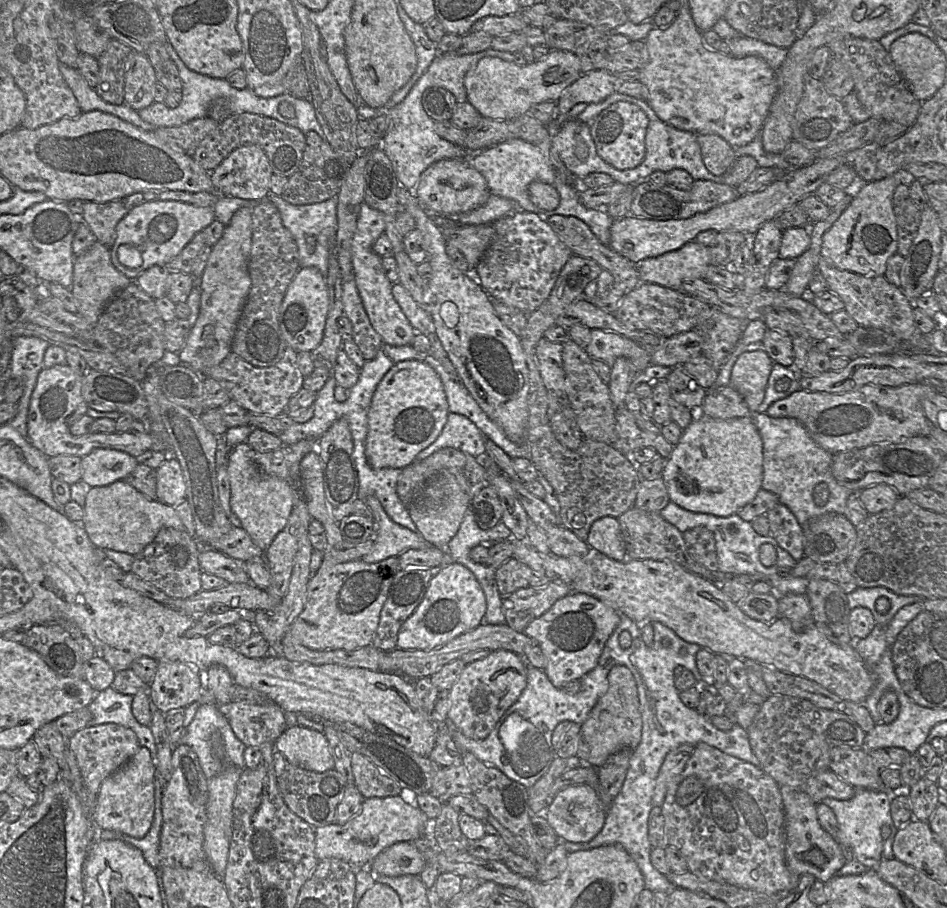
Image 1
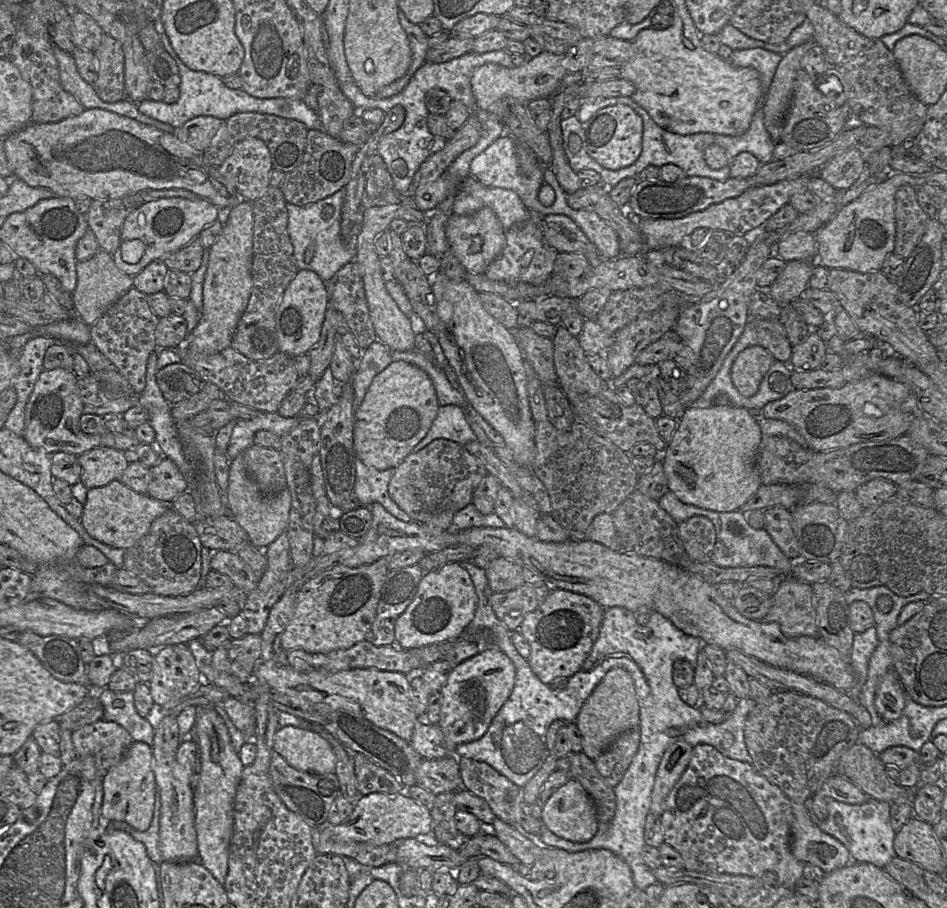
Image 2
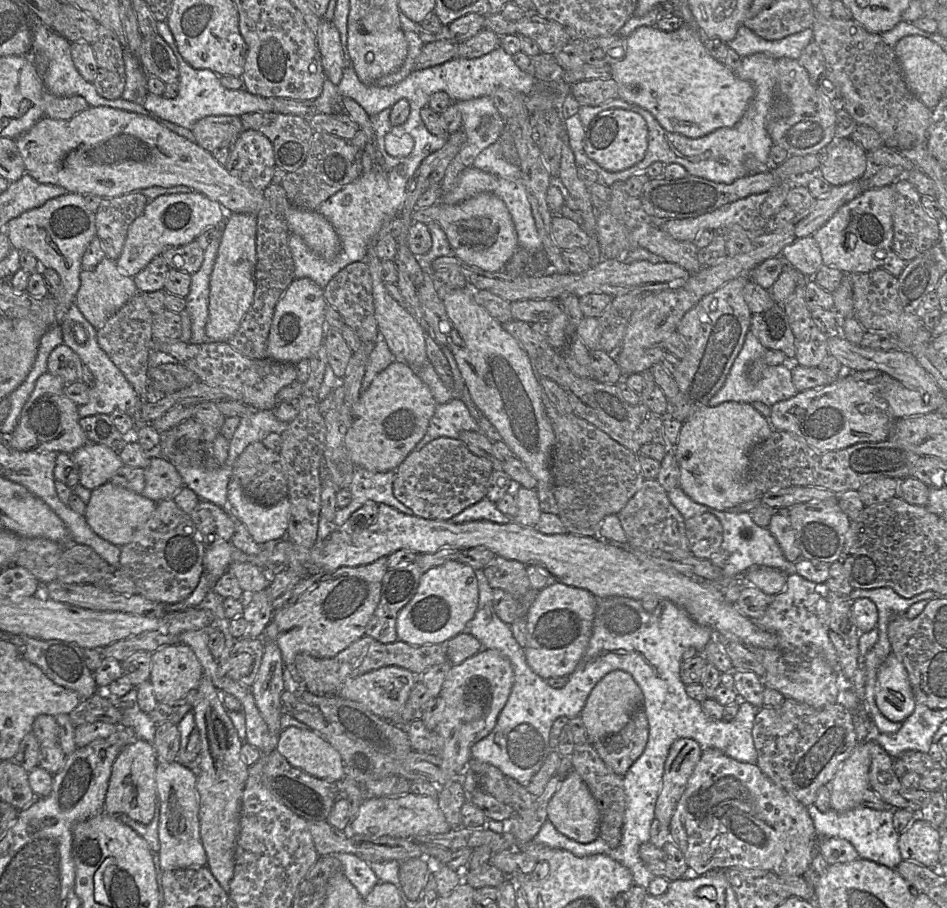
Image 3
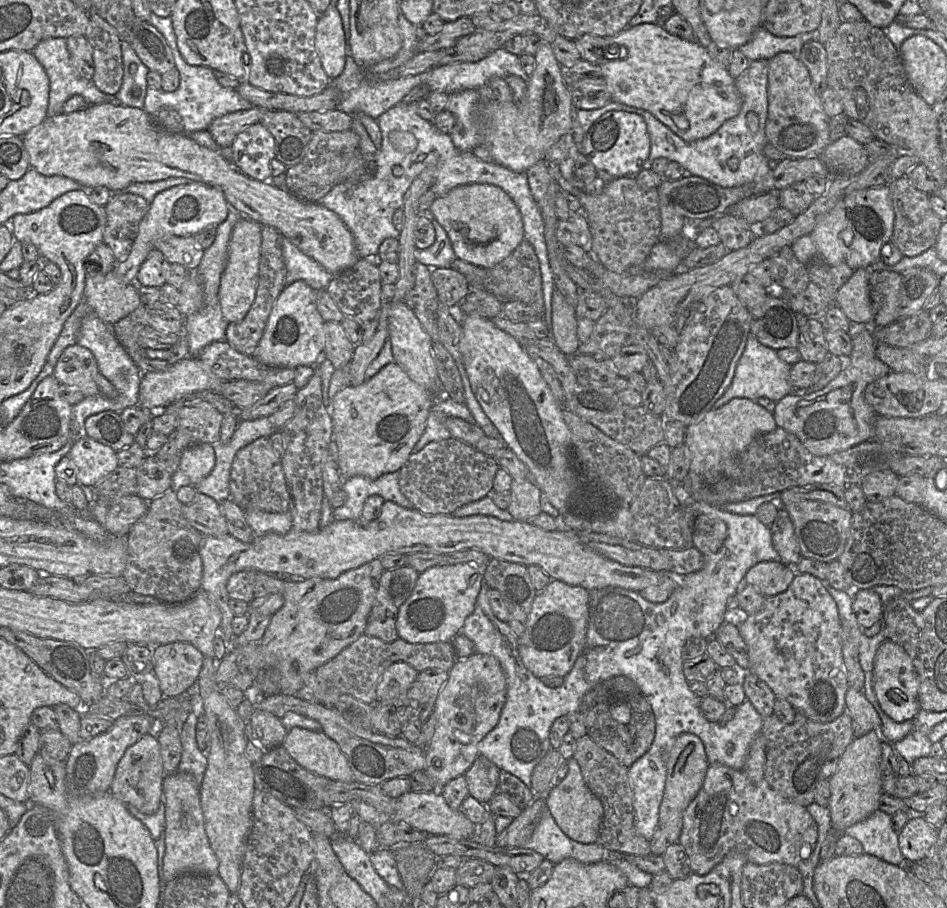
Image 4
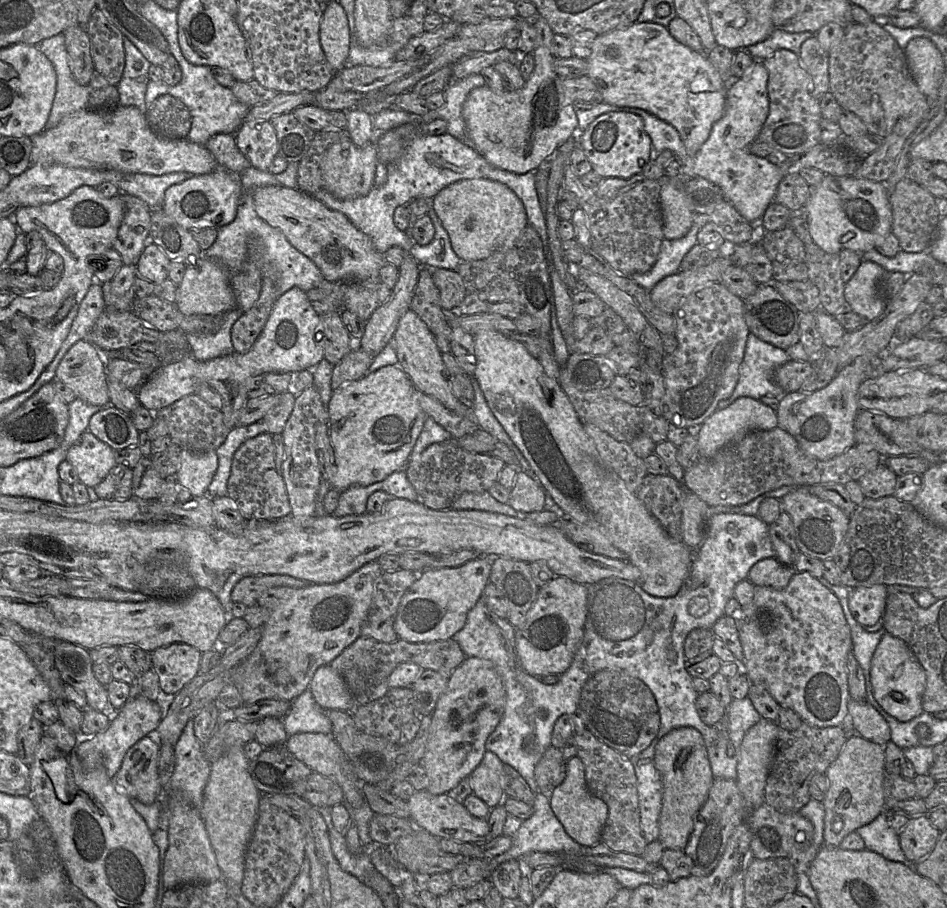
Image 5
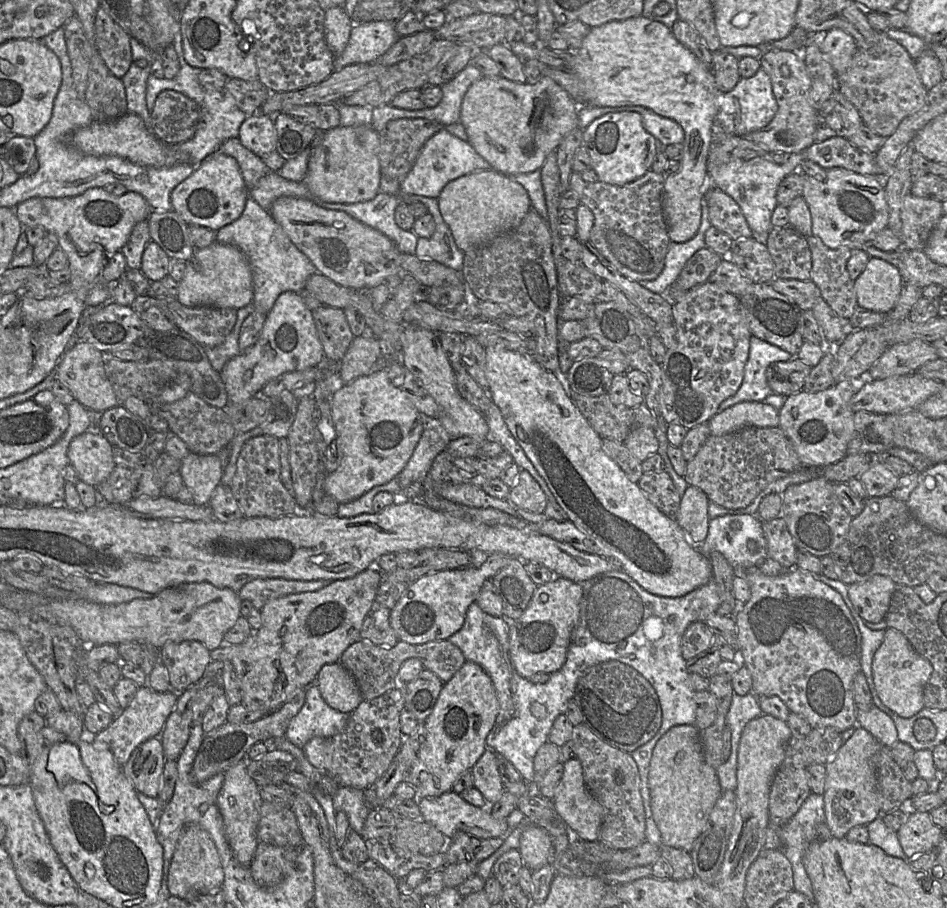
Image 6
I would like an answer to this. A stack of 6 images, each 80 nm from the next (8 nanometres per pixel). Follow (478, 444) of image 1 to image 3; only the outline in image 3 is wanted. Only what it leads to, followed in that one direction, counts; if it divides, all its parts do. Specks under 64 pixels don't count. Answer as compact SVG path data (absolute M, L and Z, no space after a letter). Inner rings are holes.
M457 397L444 404L438 404L424 437L414 451L439 437L459 439L462 431L479 431L479 425L471 416L465 404Z

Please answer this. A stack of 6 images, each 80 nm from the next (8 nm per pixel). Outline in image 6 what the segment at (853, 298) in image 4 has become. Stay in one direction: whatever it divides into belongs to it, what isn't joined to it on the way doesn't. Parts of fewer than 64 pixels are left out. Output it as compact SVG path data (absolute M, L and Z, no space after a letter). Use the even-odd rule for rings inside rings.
M870 257L864 271L854 281L858 306L888 314L895 307L904 284L896 266Z

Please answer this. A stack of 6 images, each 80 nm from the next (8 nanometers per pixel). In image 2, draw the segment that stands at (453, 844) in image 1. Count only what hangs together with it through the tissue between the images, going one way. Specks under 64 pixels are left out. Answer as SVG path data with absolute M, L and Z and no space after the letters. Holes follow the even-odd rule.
M444 792L436 796L431 811L432 831L439 844L446 844L455 838L460 831L456 828L455 814L457 808L454 801L455 792Z

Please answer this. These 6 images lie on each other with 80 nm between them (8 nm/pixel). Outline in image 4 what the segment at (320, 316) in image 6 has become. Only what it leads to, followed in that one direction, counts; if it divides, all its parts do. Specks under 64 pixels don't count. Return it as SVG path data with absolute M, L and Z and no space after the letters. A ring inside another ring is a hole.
M326 321L324 331L325 357L332 362L336 370L346 367L353 357L355 345L349 340L342 322Z

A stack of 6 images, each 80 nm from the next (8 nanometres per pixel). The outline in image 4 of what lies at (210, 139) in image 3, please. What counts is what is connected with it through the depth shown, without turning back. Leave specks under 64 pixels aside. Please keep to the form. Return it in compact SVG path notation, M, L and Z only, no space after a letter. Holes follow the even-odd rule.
M252 106L250 109L226 114L212 121L208 127L215 142L221 148L229 148L235 137L250 125L260 122L267 110Z

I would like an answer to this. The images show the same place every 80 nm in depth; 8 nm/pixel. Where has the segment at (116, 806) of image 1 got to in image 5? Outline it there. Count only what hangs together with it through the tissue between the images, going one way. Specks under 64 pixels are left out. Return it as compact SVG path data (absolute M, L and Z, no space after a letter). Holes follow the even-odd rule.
M149 736L133 745L113 778L117 788L129 798L138 799L145 805L151 805L161 798L159 754L159 744Z

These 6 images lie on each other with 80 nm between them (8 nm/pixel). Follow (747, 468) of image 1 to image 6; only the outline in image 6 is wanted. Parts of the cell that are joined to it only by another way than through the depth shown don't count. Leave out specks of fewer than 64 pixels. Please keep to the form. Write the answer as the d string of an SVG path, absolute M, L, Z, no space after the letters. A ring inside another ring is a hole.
M740 402L717 413L708 422L710 435L721 436L744 427L778 427L779 411L764 402Z

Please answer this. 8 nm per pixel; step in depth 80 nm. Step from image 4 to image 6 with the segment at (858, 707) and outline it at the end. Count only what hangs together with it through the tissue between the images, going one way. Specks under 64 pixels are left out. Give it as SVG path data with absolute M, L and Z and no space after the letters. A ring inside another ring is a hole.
M872 705L868 710L856 708L856 722L884 746L890 748L898 741L894 721L875 705Z

